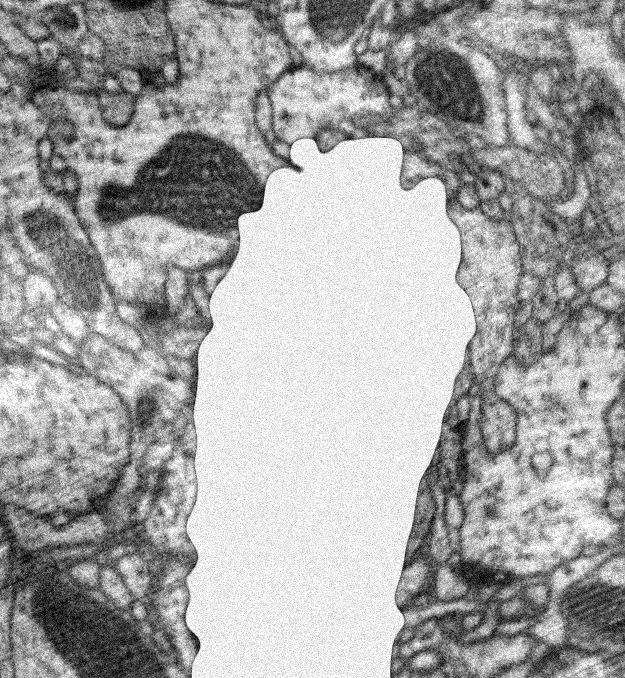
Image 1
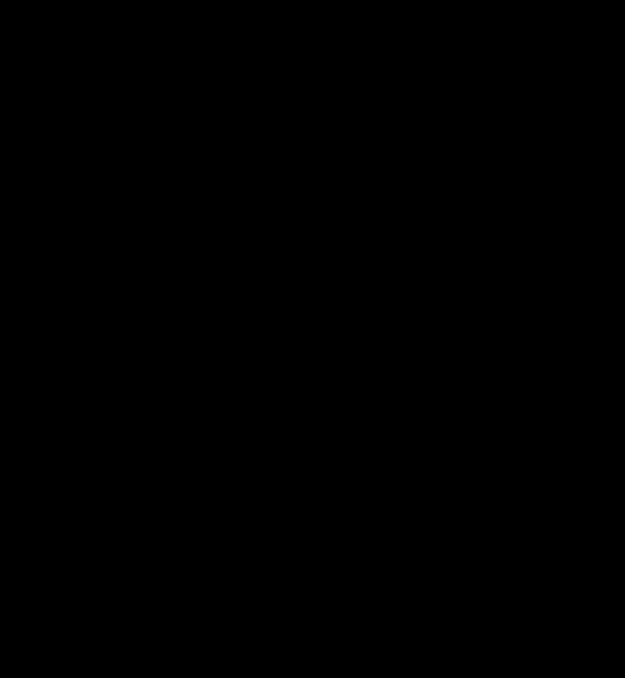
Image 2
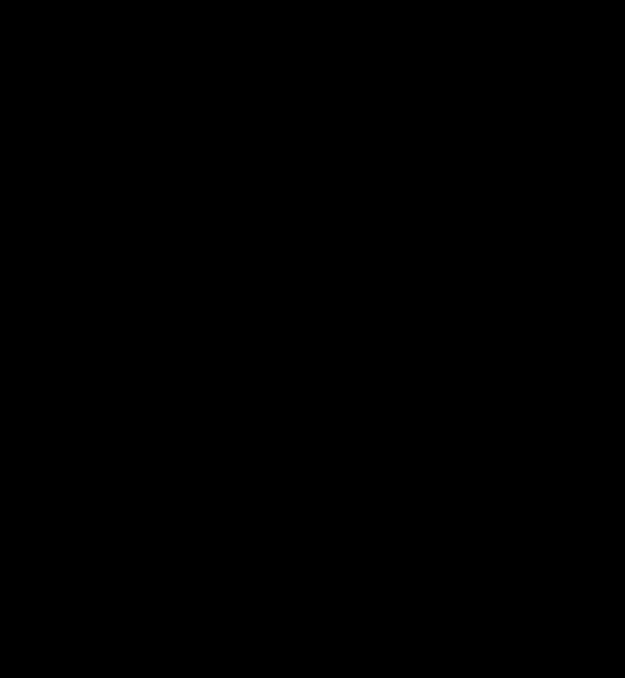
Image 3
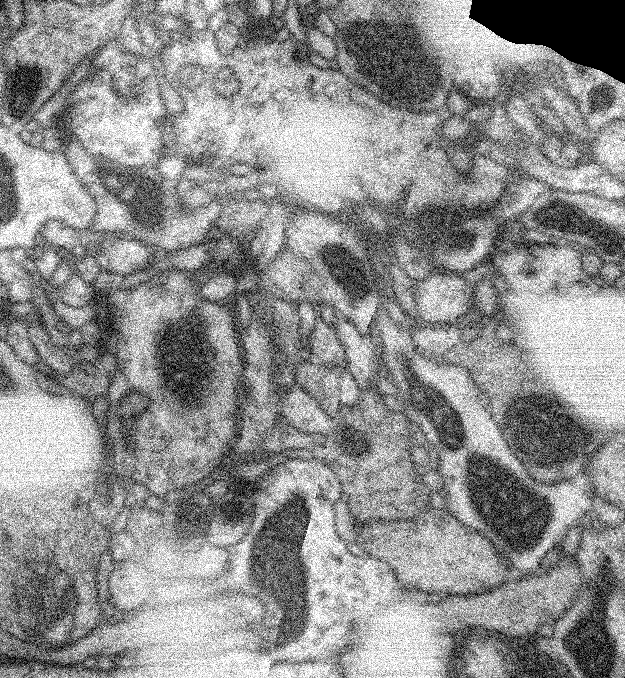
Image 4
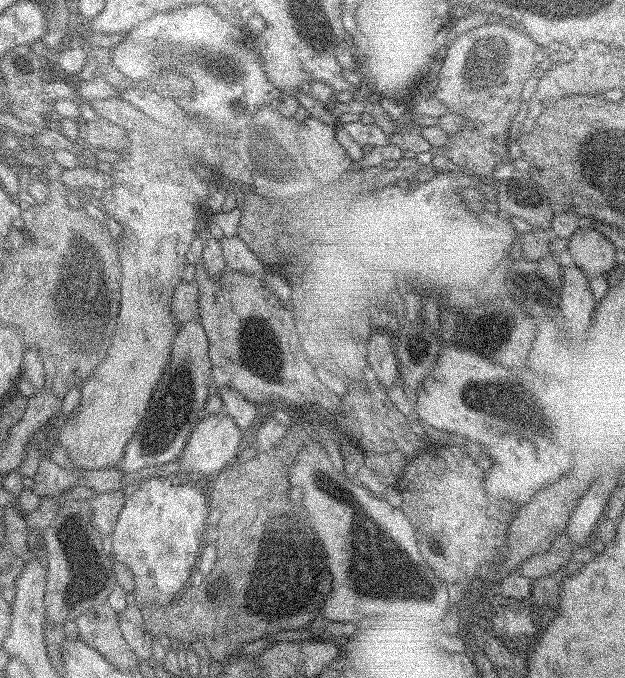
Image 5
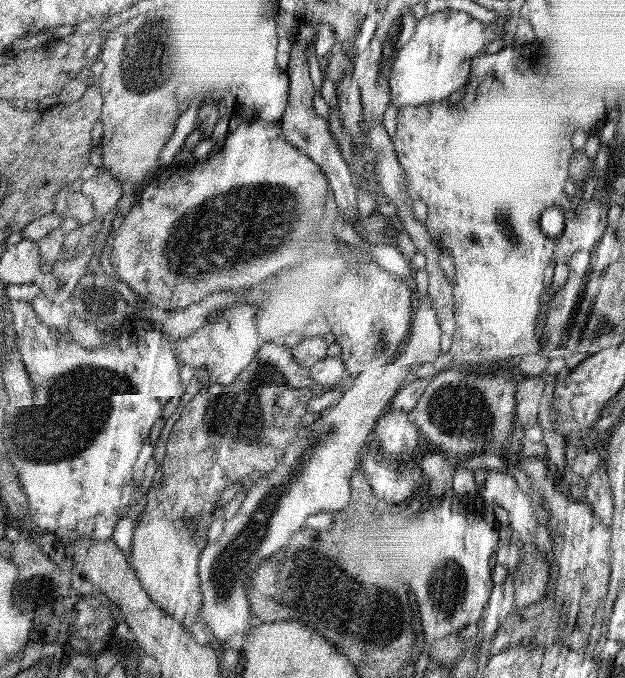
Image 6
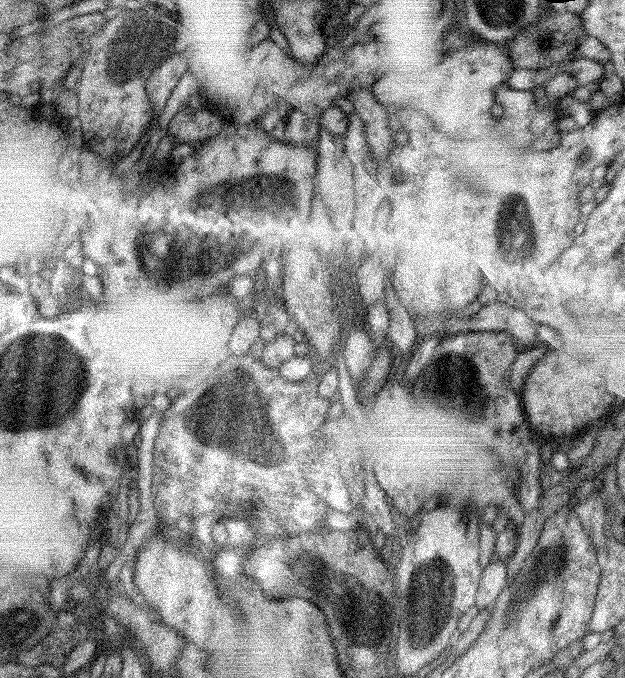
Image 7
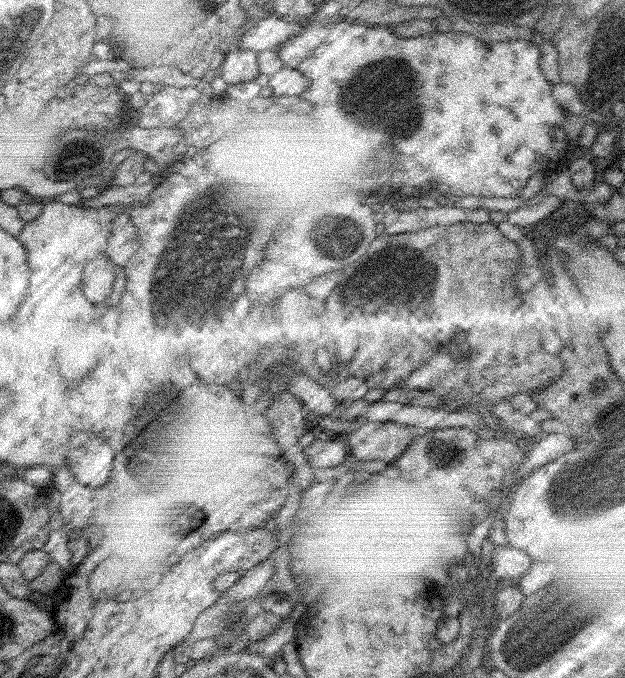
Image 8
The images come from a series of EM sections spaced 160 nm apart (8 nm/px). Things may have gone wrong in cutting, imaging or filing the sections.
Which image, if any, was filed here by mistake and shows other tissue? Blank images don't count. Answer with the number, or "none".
none

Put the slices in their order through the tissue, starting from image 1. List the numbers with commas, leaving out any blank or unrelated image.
1, 8, 7, 6, 4, 5

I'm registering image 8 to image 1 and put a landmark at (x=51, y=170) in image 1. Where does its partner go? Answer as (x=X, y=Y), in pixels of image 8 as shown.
(x=144, y=587)

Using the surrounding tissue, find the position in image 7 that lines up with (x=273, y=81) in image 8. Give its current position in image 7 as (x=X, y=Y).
(x=21, y=275)

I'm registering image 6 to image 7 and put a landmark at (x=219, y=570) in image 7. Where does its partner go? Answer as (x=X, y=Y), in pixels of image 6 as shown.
(x=215, y=581)

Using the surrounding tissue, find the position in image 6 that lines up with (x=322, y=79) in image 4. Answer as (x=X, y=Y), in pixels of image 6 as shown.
(x=537, y=259)

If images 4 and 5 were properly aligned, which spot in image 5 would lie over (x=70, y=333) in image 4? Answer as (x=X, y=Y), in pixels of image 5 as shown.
(x=396, y=140)

